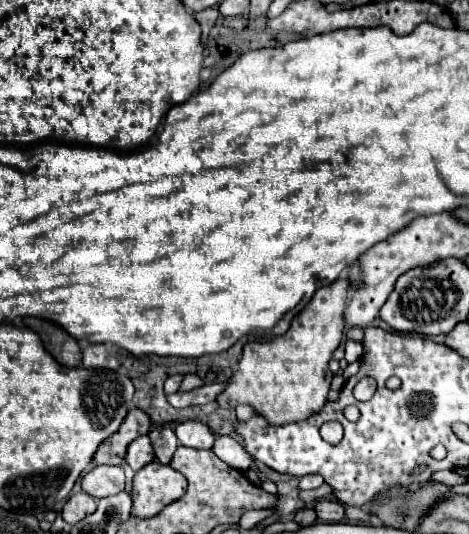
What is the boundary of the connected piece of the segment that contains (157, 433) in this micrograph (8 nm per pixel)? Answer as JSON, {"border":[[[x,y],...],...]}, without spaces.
{"border":[[[162,426],[162,428],[154,428],[150,434],[148,434],[152,440],[152,446],[154,446],[154,452],[156,452],[156,460],[162,462],[162,464],[168,464],[176,446],[178,446],[178,440],[176,440],[176,434],[172,428],[168,426]]]}

